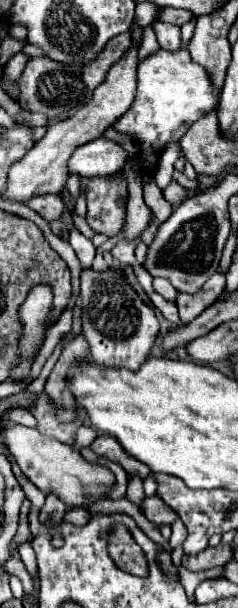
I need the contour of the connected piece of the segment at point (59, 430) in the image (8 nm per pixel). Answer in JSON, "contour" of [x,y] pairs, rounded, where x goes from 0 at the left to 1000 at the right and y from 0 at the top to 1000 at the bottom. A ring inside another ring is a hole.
{"contour":[[[168,643],[143,653],[143,666],[118,669],[118,676],[143,683],[151,706],[176,715],[227,719],[277,732],[311,732],[311,712],[361,692],[361,679],[345,676],[345,669],[328,669],[328,689],[311,689],[311,696],[244,692],[235,676],[227,676],[227,663],[210,663],[210,653],[193,653],[193,643]]]}

